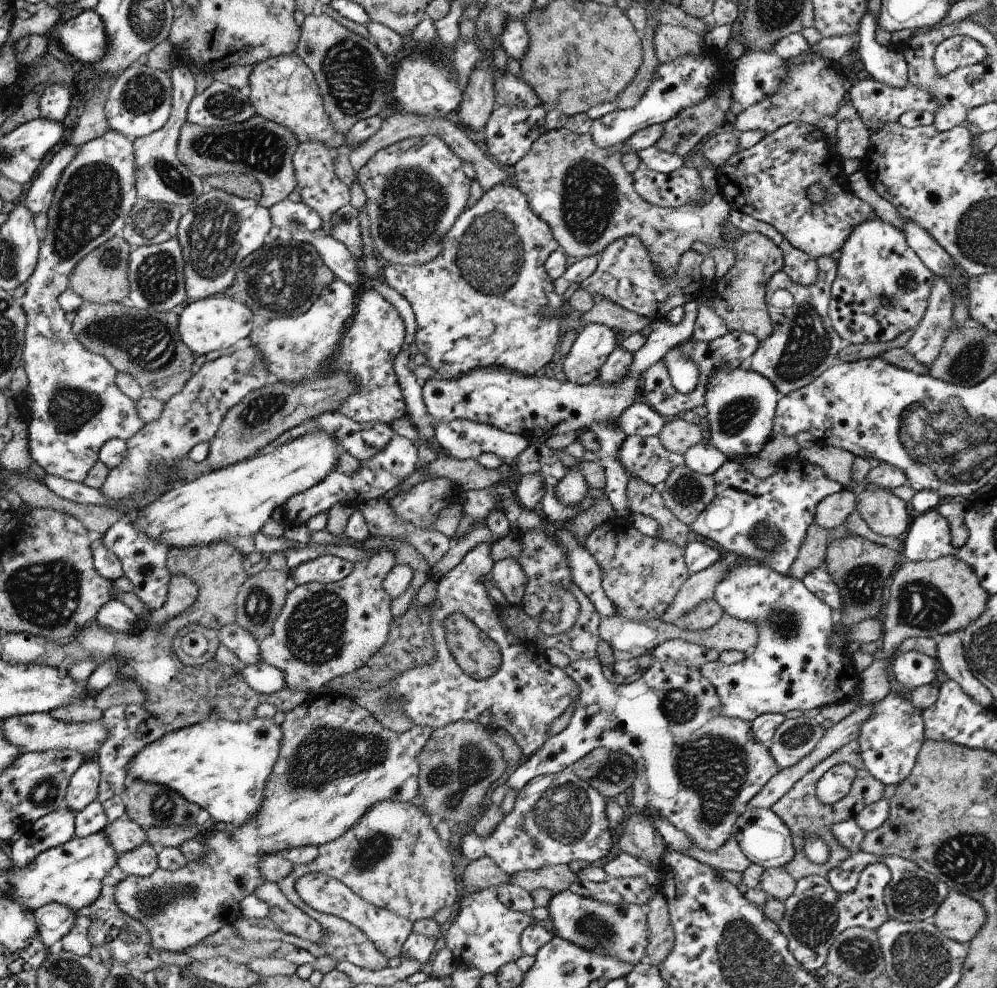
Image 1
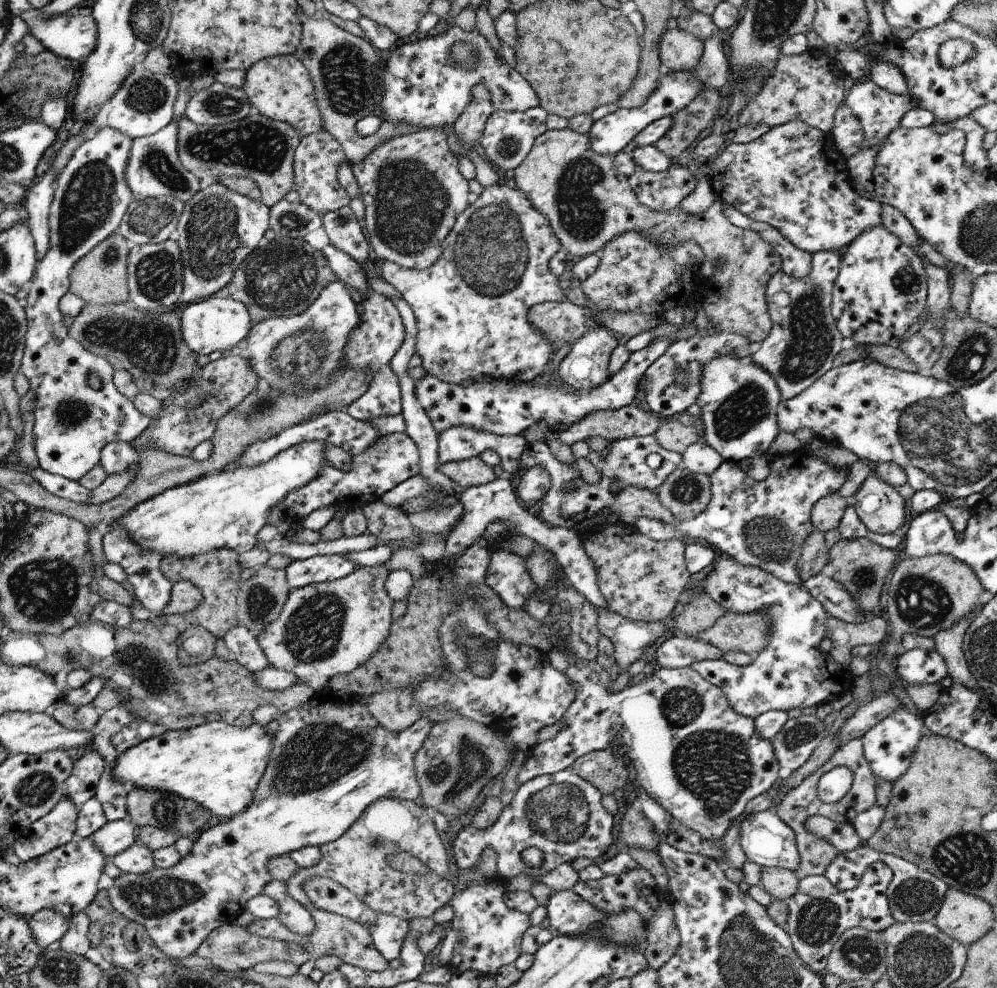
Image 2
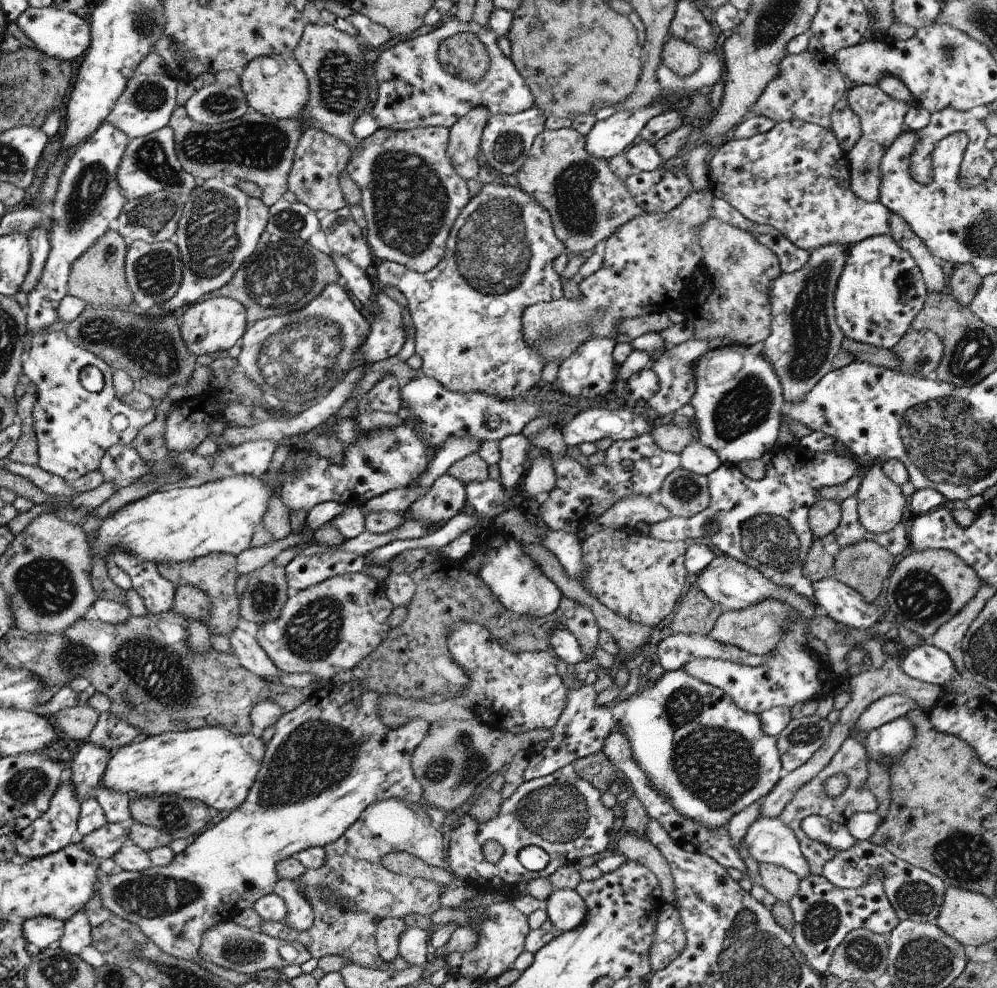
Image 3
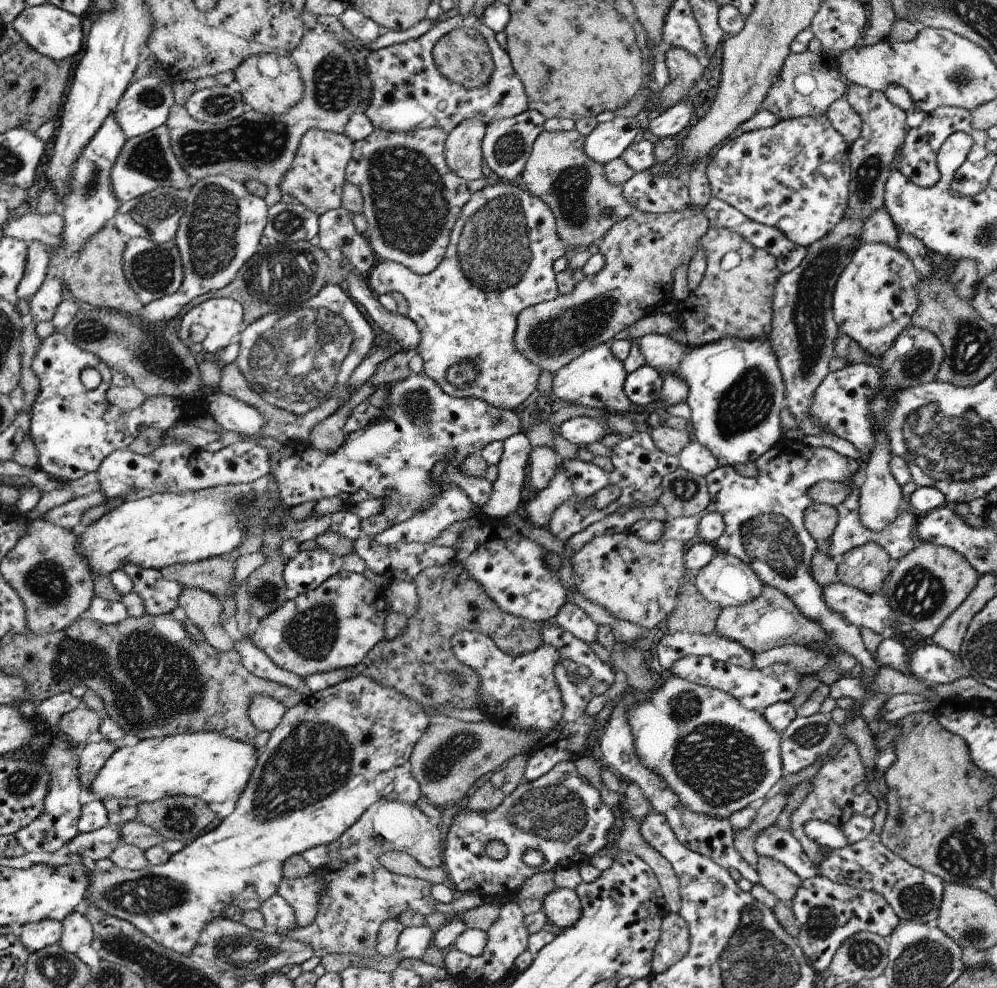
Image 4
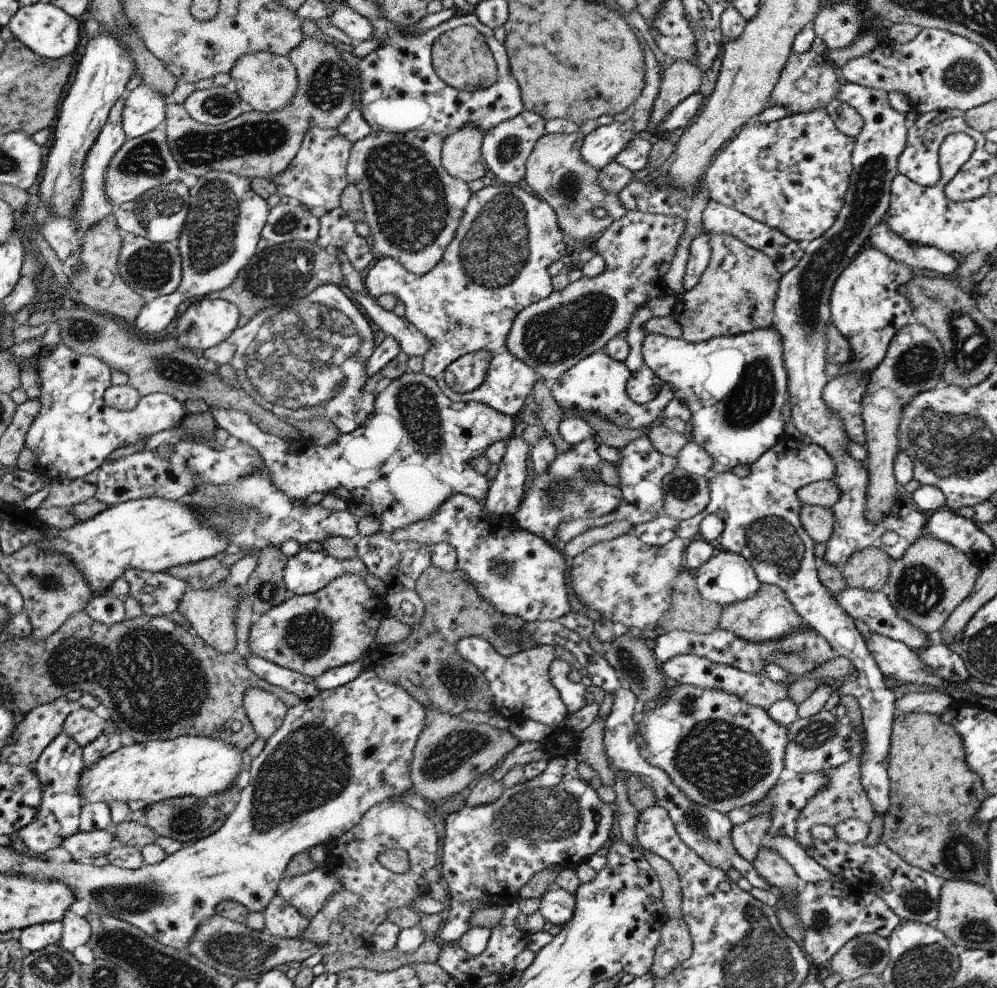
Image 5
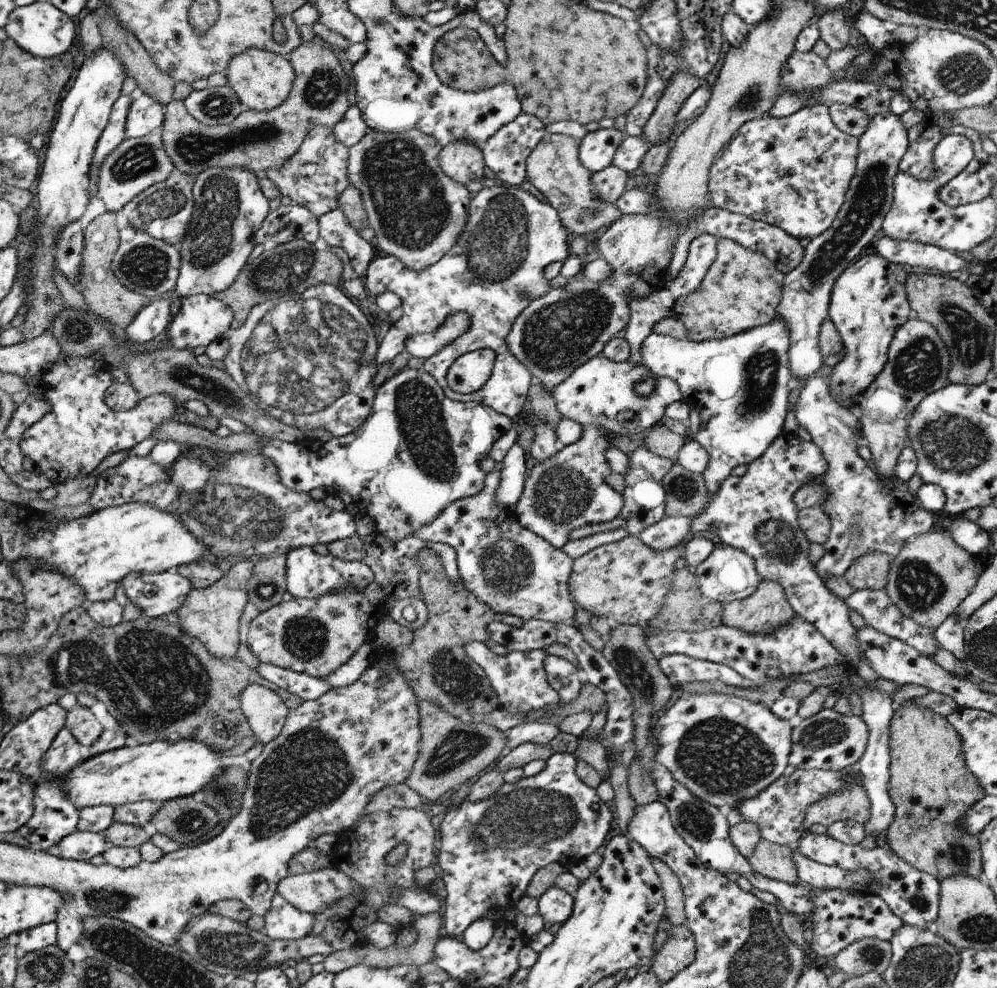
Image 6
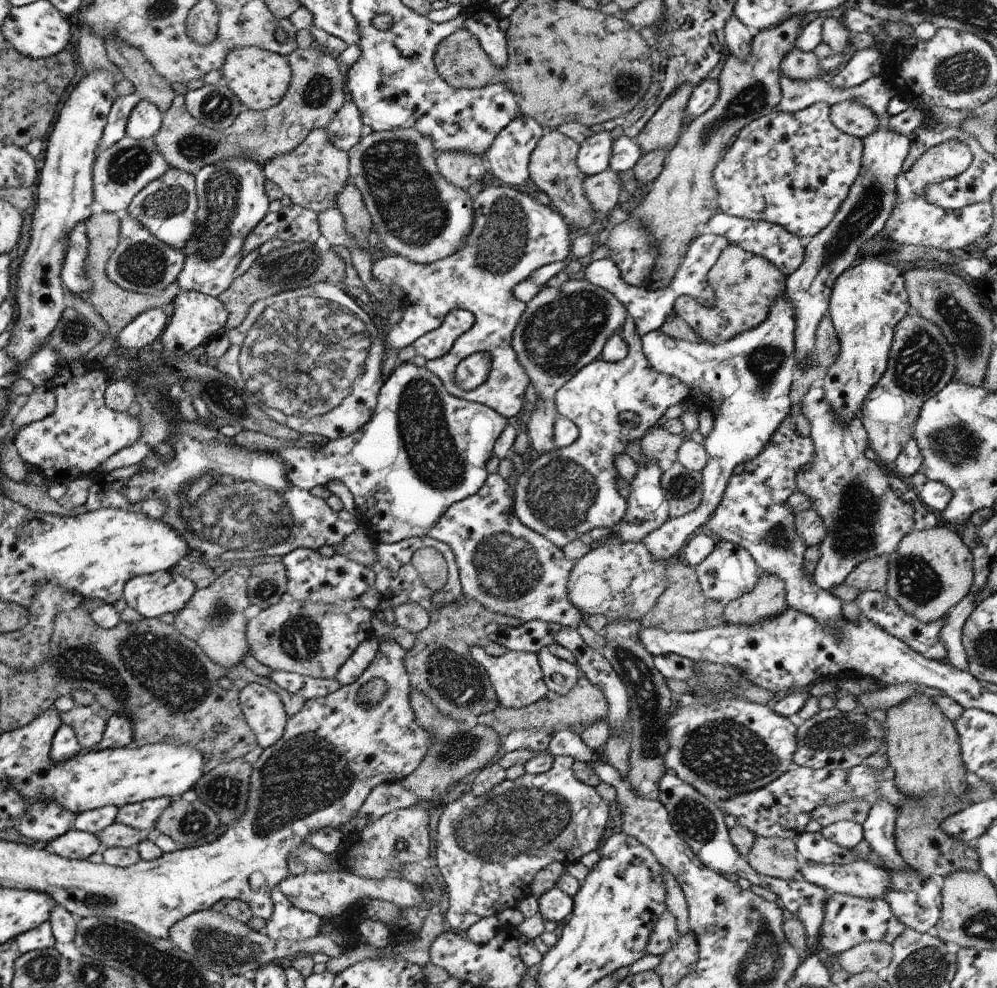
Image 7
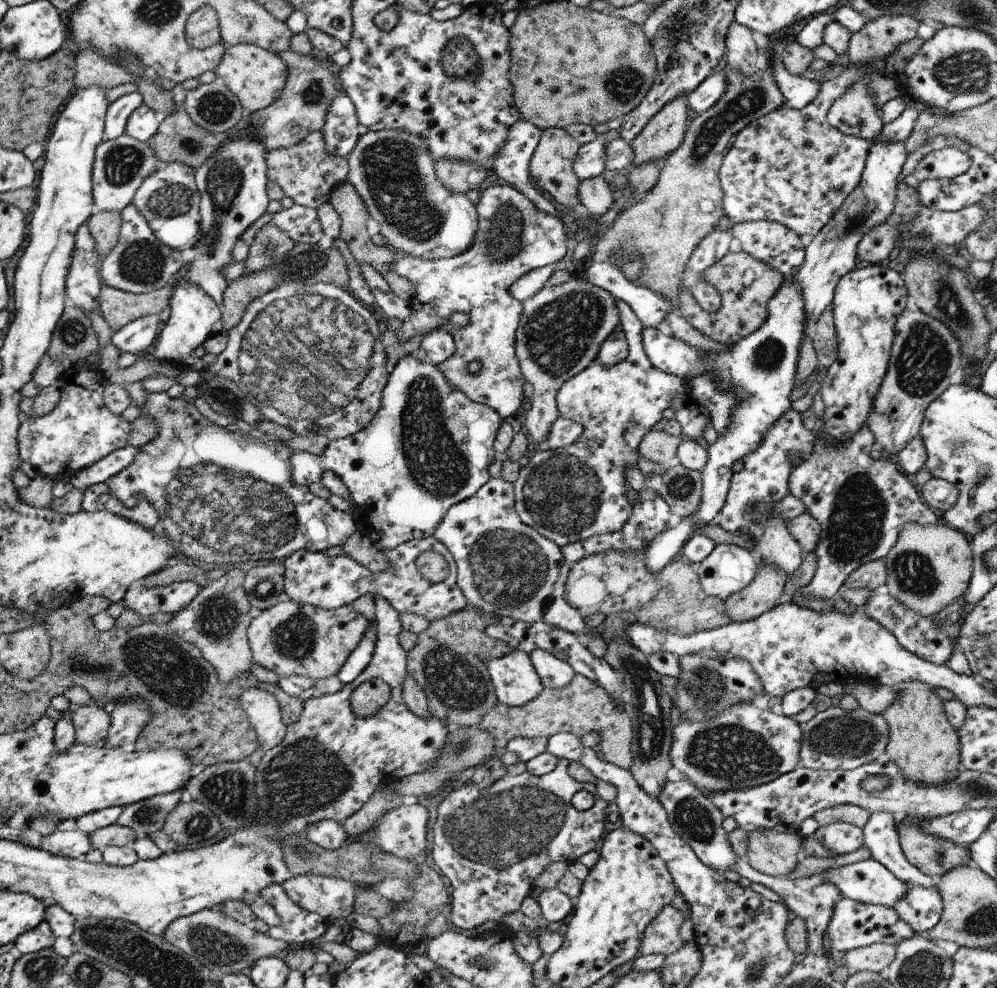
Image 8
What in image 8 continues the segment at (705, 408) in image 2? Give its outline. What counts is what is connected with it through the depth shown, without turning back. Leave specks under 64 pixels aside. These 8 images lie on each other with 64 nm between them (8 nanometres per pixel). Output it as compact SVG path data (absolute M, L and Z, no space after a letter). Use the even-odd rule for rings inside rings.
M792 278L786 279L775 296L769 301L768 319L762 324L762 327L757 332L744 338L740 343L732 345L725 353L721 353L720 355L710 352L700 354L697 351L699 349L689 346L683 341L677 340L675 337L662 334L656 327L643 328L641 333L643 348L650 363L656 369L684 380L686 378L698 377L706 372L706 370L710 370L715 374L719 386L721 385L725 389L732 389L739 398L739 402L733 411L732 423L722 435L719 434L716 442L708 448L708 461L701 471L703 475L703 490L701 493L700 507L690 517L683 519L676 528L667 529L657 538L654 538L654 541L647 547L644 553L648 573L658 575L671 561L680 557L683 546L691 538L692 534L694 534L694 530L697 527L706 526L721 512L721 509L725 506L731 484L731 467L736 461L743 459L744 456L754 451L763 442L763 437L767 431L791 407L790 395L795 388L799 348L805 336L803 329L807 322L804 308L805 304L801 288L797 286Z

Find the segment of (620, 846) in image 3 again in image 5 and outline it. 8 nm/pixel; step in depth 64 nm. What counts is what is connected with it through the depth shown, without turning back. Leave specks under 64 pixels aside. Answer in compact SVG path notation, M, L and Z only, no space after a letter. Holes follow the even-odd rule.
M616 772L616 784L614 784L614 792L616 792L616 806L618 806L618 814L620 814L620 836L621 841L638 848L648 860L650 867L656 872L658 882L662 888L663 904L666 908L666 914L669 918L683 918L681 912L682 890L680 887L678 874L674 868L664 858L660 858L642 848L636 840L636 824L638 824L639 814L636 808L632 808L632 804L628 802L626 775Z

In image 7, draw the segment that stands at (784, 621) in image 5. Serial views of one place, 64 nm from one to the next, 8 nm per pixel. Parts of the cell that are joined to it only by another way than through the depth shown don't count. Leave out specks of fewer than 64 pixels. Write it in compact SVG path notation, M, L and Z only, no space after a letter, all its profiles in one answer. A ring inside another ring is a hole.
M762 573L748 594L732 600L723 608L726 623L752 626L774 618L788 608L785 584L772 574Z

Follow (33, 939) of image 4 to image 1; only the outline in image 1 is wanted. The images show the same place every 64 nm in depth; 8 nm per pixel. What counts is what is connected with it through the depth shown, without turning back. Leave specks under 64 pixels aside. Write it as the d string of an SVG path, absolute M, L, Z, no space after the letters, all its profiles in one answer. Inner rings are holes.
M58 903L44 905L32 913L36 916L41 941L47 948L70 932L75 918L80 914L80 912L70 910L67 906Z

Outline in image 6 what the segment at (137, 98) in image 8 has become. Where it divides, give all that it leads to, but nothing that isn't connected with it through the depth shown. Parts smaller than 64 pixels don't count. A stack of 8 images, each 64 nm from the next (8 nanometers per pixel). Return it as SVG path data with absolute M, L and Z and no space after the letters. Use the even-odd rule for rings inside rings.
M133 95L130 96L121 96L118 98L117 103L113 106L112 116L109 118L109 125L105 127L104 133L101 135L100 141L97 143L97 149L94 150L93 155L93 165L90 166L89 177L95 185L94 181L98 178L98 170L102 166L102 162L110 156L110 153L113 153L114 150L118 148L125 141L125 127L126 122L128 121L130 104L132 104Z

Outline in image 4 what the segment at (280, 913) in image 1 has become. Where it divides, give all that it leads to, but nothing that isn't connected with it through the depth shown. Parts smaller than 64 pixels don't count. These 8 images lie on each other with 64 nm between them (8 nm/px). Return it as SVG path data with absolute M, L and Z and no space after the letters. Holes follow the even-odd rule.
M315 870L314 873L300 878L291 879L286 877L281 881L280 888L277 890L277 893L285 898L286 902L289 902L289 905L295 910L297 926L300 927L307 927L314 920L316 913L319 911L320 898L325 892L325 884L316 872L320 872L320 870Z

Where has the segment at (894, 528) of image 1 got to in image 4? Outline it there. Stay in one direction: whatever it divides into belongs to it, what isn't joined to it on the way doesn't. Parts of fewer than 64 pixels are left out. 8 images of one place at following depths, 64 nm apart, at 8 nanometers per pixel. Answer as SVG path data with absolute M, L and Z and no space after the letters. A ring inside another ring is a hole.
M908 325L894 341L894 344L881 356L879 366L881 370L881 381L877 393L869 402L869 413L873 417L873 431L875 443L866 460L862 461L864 469L864 480L861 484L861 495L859 498L860 518L863 525L873 531L882 530L888 526L899 514L900 503L905 497L902 487L896 482L890 470L892 460L890 439L885 433L885 420L890 416L895 394L898 391L923 385L938 380L937 376L945 359L945 350L939 338L928 329Z

